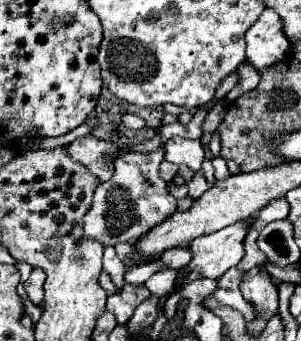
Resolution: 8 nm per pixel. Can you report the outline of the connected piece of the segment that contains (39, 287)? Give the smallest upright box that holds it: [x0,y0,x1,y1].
[23,269,45,305]

